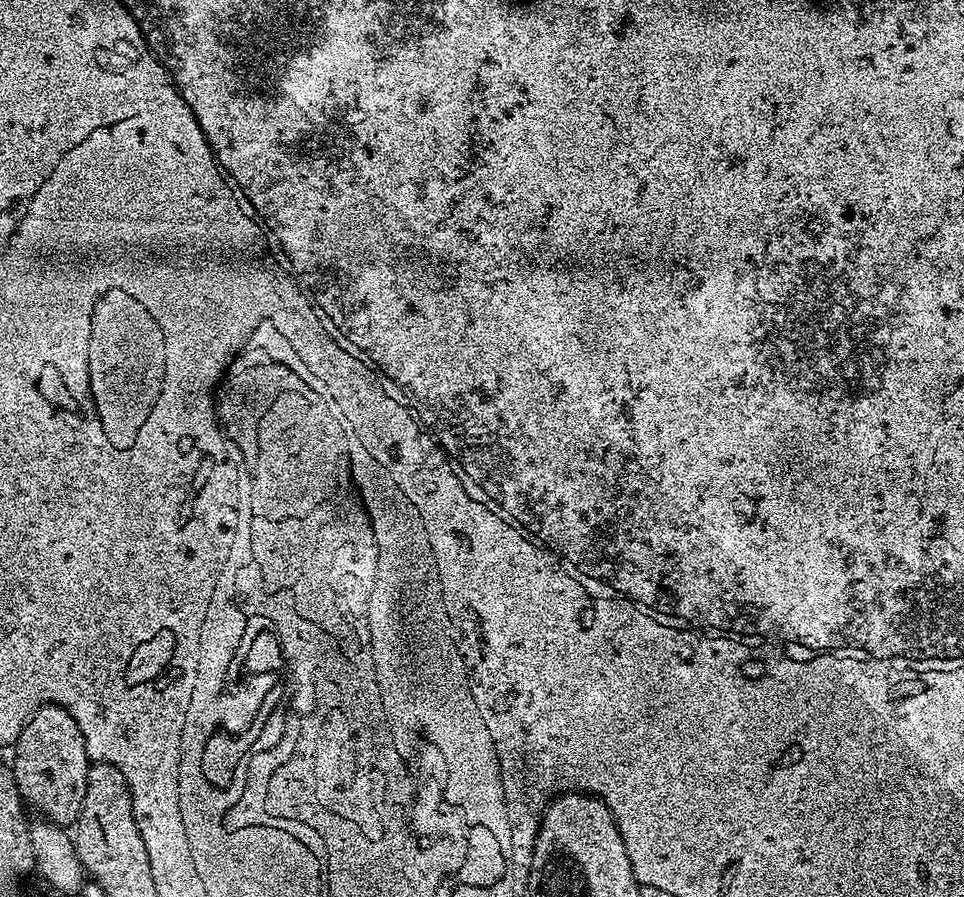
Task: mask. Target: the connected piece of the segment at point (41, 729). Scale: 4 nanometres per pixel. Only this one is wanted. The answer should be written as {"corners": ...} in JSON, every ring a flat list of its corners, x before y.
{"corners":[[56,704,40,707,23,728,14,750,17,752,12,769,21,799,51,823,63,828,75,825,86,794,92,762,74,718]]}

